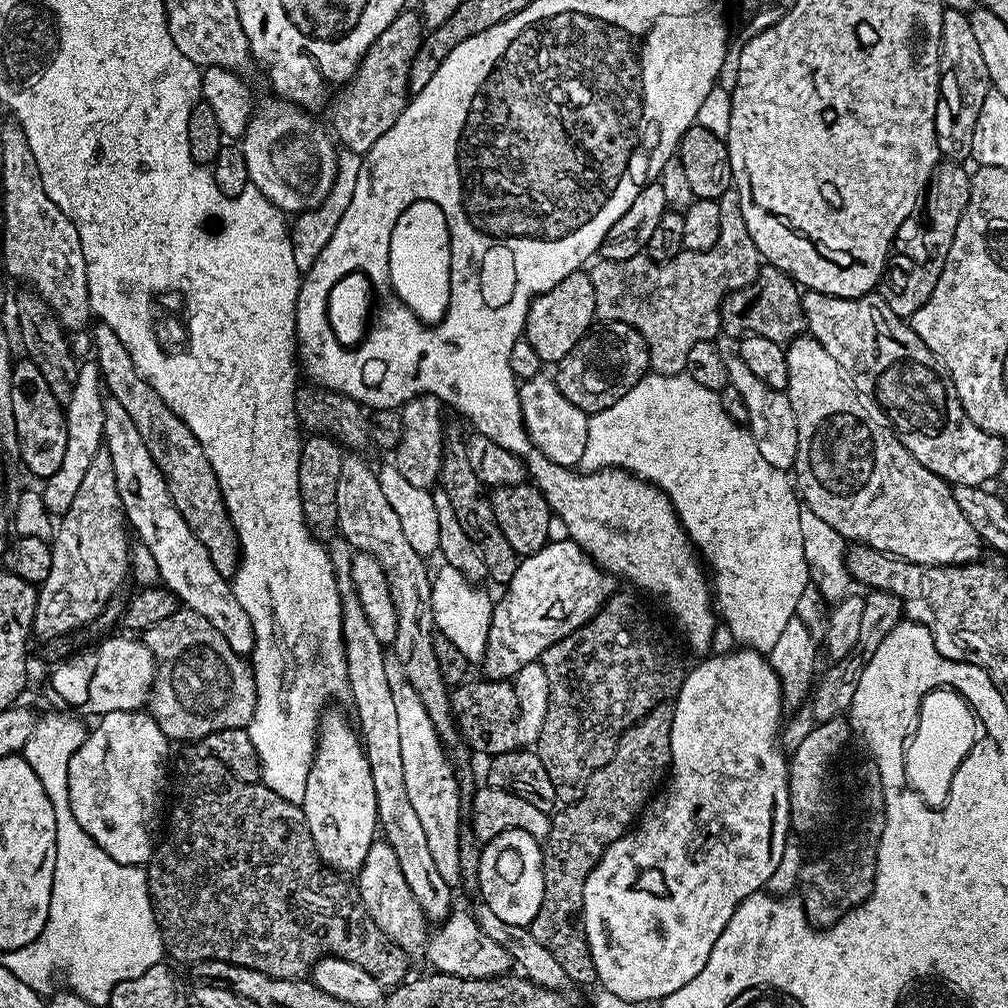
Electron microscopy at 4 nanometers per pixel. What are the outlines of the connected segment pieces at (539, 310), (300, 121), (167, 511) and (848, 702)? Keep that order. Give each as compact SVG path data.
M581 270L566 274L562 282L550 286L541 296L533 296L532 304L528 307L528 317L524 323L523 339L528 340L538 358L545 365L559 364L570 350L593 327L597 319L596 303L594 302L594 282L587 271Z
M279 98L271 99L261 108L259 105L258 114L248 121L248 128L242 134L248 183L285 214L310 211L331 190L336 172L337 145L300 105Z
M108 398L104 402L104 434L103 447L112 455L111 483L116 485L120 495L120 507L129 529L136 531L135 539L150 550L160 575L159 583L169 588L183 607L194 610L194 614L202 614L222 638L230 646L230 650L239 656L248 658L252 655L252 647L256 645L254 630L250 626L250 618L246 618L246 610L238 606L238 598L234 598L234 590L229 577L218 574L214 570L214 562L210 562L210 554L202 542L190 530L190 526L178 514L174 502L170 498L170 490L154 462L150 458L150 450L146 450L146 442L142 442L142 434L138 434L138 426L134 426L134 418L126 414L122 402Z
M873 589L864 596L864 611L860 620L859 640L853 646L847 658L833 661L830 668L819 675L813 687L809 708L812 712L813 721L825 724L828 721L837 719L841 714L847 713L853 704L855 691L858 690L859 679L862 678L862 671L874 656L886 634L890 632L903 619L903 608L901 600L896 595L886 591Z

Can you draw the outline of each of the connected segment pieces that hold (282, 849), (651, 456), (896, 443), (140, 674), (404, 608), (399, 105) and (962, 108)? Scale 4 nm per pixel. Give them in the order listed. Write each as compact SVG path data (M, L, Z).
M199 751L184 752L177 758L176 765L174 765L175 760L171 765L172 805L168 808L168 825L164 828L164 837L161 840L159 837L146 865L148 890L156 916L156 924L158 927L164 924L164 931L160 934L165 953L169 957L172 955L174 959L181 960L185 966L201 964L203 960L234 962L236 966L250 966L250 970L262 970L262 974L270 978L282 978L283 980L303 980L311 973L316 961L326 956L337 956L346 962L354 962L362 966L366 974L370 974L377 982L385 986L399 986L405 983L409 975L407 974L409 953L403 952L387 934L378 930L376 923L368 917L368 911L365 910L360 900L360 893L355 887L336 888L341 880L341 877L336 874L328 874L332 876L324 880L323 874L320 873L322 861L320 855L316 853L303 807L286 802L286 798L274 794L274 790L270 790L262 782L251 784L245 780L239 780L218 758L208 755L207 751Z
M649 374L643 376L638 383L632 387L614 406L610 406L601 412L593 412L588 418L588 437L586 438L586 450L582 454L579 467L585 472L599 472L602 468L622 468L632 475L647 480L665 492L668 501L674 506L676 517L680 519L680 525L687 532L689 540L698 549L699 555L706 561L707 567L716 571L714 576L714 604L718 609L719 619L728 627L728 632L737 640L737 645L745 649L761 654L768 654L774 642L781 637L782 630L786 624L798 616L796 607L800 604L800 599L805 599L810 588L808 576L805 547L802 546L802 530L805 528L802 519L802 500L794 487L794 480L785 469L770 466L766 458L762 458L762 453L758 451L758 446L754 442L751 432L743 423L735 424L730 413L724 409L721 397L717 393L711 392L706 386L694 382L686 374L678 376L658 376Z
M811 334L795 336L788 341L784 353L786 354L786 370L788 371L788 387L786 391L790 398L790 406L794 406L794 418L798 422L798 454L794 465L794 480L798 485L799 495L802 497L807 511L815 516L824 528L836 530L840 536L844 537L845 541L864 544L868 548L886 553L887 556L909 560L912 564L939 566L941 564L973 563L979 557L976 555L979 554L981 545L978 543L974 526L970 526L966 514L962 514L960 504L957 503L953 489L948 481L934 475L930 470L926 470L926 466L922 466L922 462L918 462L910 454L910 450L906 450L906 446L902 446L900 437L885 423L881 413L871 403L866 402L865 397L856 391L855 384L849 380L842 370L842 366L838 366L838 362L834 362L833 356L826 354L822 342L818 342Z
M128 634L122 636L112 636L109 640L101 642L92 652L94 656L94 666L90 674L89 690L87 691L87 699L84 704L83 711L93 712L93 717L101 718L107 712L135 712L143 709L149 703L152 695L152 683L156 677L156 660L152 657L152 651L144 645L143 639L133 638Z
M349 451L341 455L340 469L338 470L338 486L336 487L336 528L339 535L347 540L348 545L355 551L365 552L375 556L376 561L382 566L382 570L388 579L388 589L390 598L394 602L396 611L396 630L391 637L392 648L396 651L395 663L406 674L410 686L422 698L422 706L426 706L426 714L430 714L430 722L436 728L436 733L440 735L440 742L445 746L451 746L458 740L458 725L454 719L452 709L452 697L450 695L450 685L442 678L442 670L438 670L438 660L434 658L432 637L434 635L434 625L432 623L432 576L430 568L426 565L425 557L420 556L406 542L406 534L402 534L402 524L398 522L398 514L390 507L390 502L386 502L386 494L382 494L380 477L377 469L371 468L359 451Z
M415 11L412 12L400 12L398 18L394 18L394 22L390 22L382 34L378 34L378 38L368 47L364 61L356 67L351 80L335 93L331 101L331 131L345 149L361 154L368 152L374 142L378 142L378 138L382 138L382 134L386 134L394 122L398 122L409 102L414 54L418 54L426 35L423 19Z
M945 8L942 14L942 38L940 39L940 97L936 103L936 137L941 157L964 162L971 157L974 146L974 122L978 122L978 110L986 102L990 91L986 61L974 39L974 29L968 21L969 13Z

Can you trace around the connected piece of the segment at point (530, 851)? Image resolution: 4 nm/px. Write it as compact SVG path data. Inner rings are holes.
M506 830L493 840L487 841L480 850L480 883L478 885L479 899L494 910L500 920L511 921L514 926L525 926L531 921L540 905L542 895L542 844L532 840L530 834Z

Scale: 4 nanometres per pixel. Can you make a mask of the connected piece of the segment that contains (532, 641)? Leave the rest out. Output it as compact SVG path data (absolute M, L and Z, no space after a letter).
M571 538L551 541L542 550L523 557L506 582L505 588L508 589L505 590L504 597L497 599L492 609L488 645L482 657L483 675L489 680L508 680L515 677L522 666L537 663L546 649L572 632L577 632L607 602L614 592L612 583L613 577L600 565L592 563L592 557Z

